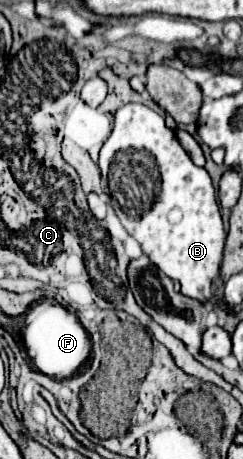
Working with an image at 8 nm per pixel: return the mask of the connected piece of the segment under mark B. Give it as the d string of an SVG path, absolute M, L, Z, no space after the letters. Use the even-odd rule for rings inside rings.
M126 104L114 114L114 130L100 150L98 164L102 170L102 188L110 196L110 202L128 234L140 242L144 254L166 276L180 282L182 294L206 304L212 296L210 284L214 276L218 276L226 238L216 190L208 172L188 158L186 150L176 142L176 134L166 128L164 118L144 104Z

